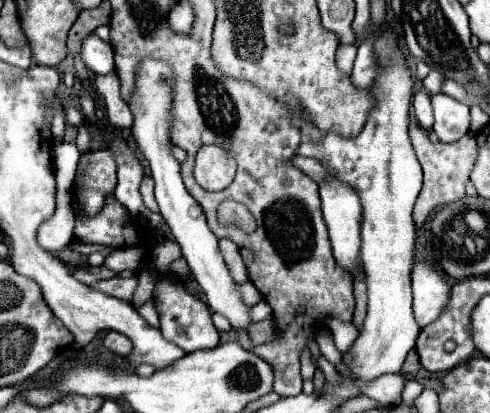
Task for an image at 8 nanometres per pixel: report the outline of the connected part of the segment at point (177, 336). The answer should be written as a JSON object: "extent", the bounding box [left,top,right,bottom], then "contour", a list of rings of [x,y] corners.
{"extent":[153,278,219,352],"contour":[[[159,278],[157,284],[155,284],[153,300],[155,300],[155,306],[159,310],[163,336],[167,340],[171,340],[173,344],[177,344],[179,348],[183,348],[185,352],[215,348],[219,344],[219,332],[211,322],[209,308],[197,296],[187,294],[185,288],[179,282],[175,282],[173,278],[163,278],[163,280]]]}

